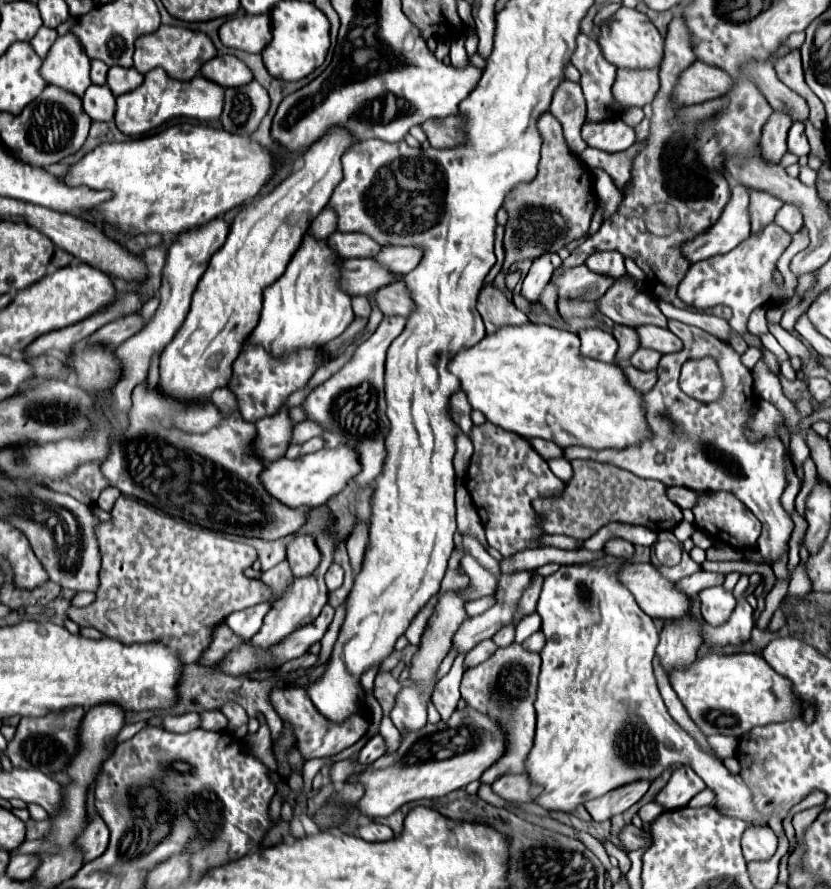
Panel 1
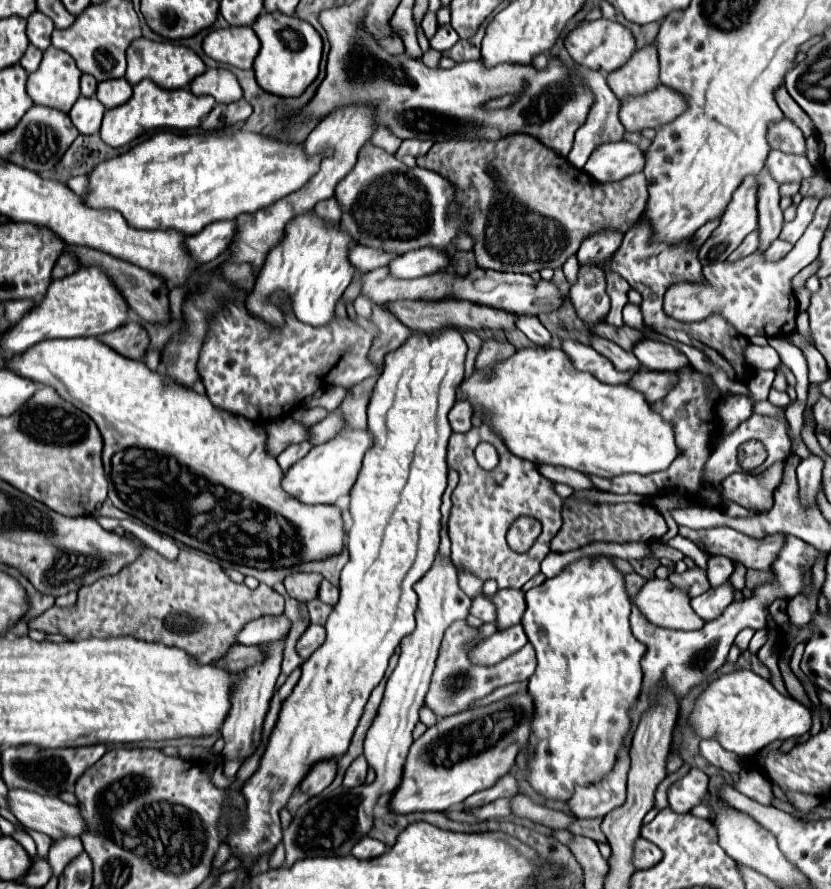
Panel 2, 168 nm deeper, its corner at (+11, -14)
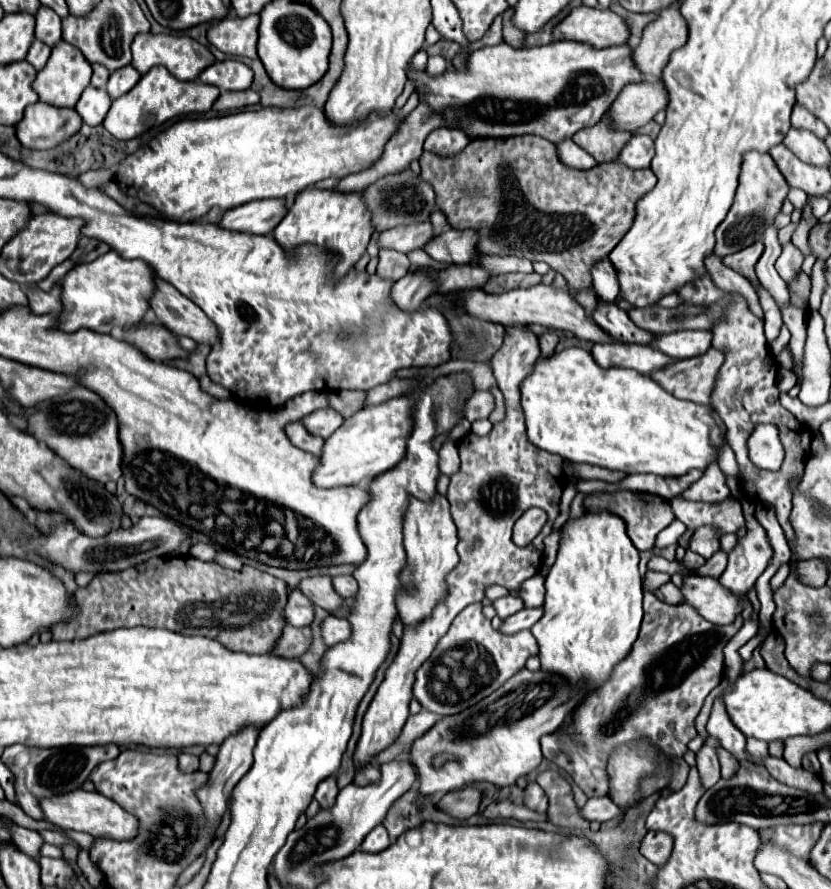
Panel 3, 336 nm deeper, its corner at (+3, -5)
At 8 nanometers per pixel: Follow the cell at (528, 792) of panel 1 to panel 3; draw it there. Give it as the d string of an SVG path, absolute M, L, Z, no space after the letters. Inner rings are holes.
M593 797L585 803L583 809L579 809L581 817L587 821L609 821L613 817L619 815L619 807L615 807L615 803L609 797Z

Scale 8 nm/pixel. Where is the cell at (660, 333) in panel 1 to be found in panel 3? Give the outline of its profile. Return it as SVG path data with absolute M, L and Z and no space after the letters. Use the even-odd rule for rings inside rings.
M673 331L665 335L655 335L651 341L653 349L663 351L673 359L689 359L703 355L711 347L709 331Z

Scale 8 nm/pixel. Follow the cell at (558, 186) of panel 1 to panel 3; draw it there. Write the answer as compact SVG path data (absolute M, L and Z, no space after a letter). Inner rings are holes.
M521 135L521 137L507 137L507 139L471 139L469 145L455 153L455 155L449 155L449 157L441 157L441 155L435 155L431 151L423 151L421 155L421 175L423 179L427 179L433 187L435 187L435 193L437 193L437 205L441 207L441 211L447 215L449 219L449 225L453 229L473 229L477 231L479 235L479 243L477 243L477 251L479 253L485 253L485 255L515 255L515 257L523 257L523 259L529 259L529 261L545 261L547 265L551 265L551 269L555 269L557 273L561 273L569 287L571 289L579 289L579 287L587 287L591 285L591 273L589 273L589 267L591 263L603 259L603 255L607 255L609 251L613 251L613 247L619 243L619 239L623 239L623 235L631 229L633 221L635 221L635 205L637 201L649 193L655 183L657 183L657 177L651 169L629 169L629 167L623 167L621 163L601 163L593 169L587 169L587 171L581 171L581 169L575 169L575 167L569 167L565 165L559 155L557 155L557 147L553 143L549 143L547 139L543 137L537 137L537 135Z

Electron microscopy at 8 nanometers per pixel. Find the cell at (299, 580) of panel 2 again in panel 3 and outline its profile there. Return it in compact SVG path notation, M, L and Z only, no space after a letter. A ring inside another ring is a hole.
M317 575L317 577L307 577L299 583L299 589L303 595L307 595L315 605L323 607L325 611L333 611L341 605L341 597L335 593L331 587L331 577L327 575Z

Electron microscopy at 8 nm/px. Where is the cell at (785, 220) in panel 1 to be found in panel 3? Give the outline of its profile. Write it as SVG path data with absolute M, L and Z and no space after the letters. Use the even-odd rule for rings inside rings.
M789 241L789 243L783 245L783 253L779 255L779 259L777 259L777 263L775 263L775 269L777 269L777 273L779 273L785 281L791 281L791 279L797 275L797 271L801 269L801 263L803 263L801 251Z

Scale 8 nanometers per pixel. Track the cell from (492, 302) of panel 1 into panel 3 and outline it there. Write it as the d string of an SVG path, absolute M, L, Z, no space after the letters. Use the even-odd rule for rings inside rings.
M491 387L489 391L491 391L493 397L495 397L495 411L489 415L489 421L491 421L491 423L497 423L499 419L503 419L503 395L501 395L499 387Z

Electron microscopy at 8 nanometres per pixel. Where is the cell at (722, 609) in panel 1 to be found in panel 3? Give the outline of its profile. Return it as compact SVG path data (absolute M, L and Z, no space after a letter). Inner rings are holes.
M745 503L743 513L747 519L747 535L739 539L737 547L729 553L729 565L719 577L719 583L733 595L745 595L765 571L773 555L765 529L755 519L755 507Z

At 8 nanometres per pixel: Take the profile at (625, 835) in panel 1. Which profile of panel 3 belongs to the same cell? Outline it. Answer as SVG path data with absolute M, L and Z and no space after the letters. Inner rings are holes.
M649 831L643 837L639 851L651 863L655 863L657 867L663 867L663 863L667 863L669 855L673 851L673 839L667 833L661 833L661 831Z

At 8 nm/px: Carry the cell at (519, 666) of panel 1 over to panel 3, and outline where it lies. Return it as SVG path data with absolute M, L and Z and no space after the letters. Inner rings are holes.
M465 787L465 789L459 789L459 791L447 793L441 799L439 809L445 811L445 813L449 813L451 817L467 819L467 817L471 817L471 815L475 815L479 811L481 797L483 797L483 791L481 789Z

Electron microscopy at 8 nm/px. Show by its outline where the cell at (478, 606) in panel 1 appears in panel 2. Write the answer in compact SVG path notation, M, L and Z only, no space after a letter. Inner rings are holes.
M475 598L473 606L471 606L471 614L481 618L483 622L495 622L495 604L491 604L489 598Z

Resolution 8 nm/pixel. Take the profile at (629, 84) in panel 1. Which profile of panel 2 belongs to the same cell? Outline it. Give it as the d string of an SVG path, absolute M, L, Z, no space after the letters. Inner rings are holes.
M655 44L635 50L629 64L619 68L619 72L607 74L607 84L617 98L641 96L651 92L659 84L659 56Z

